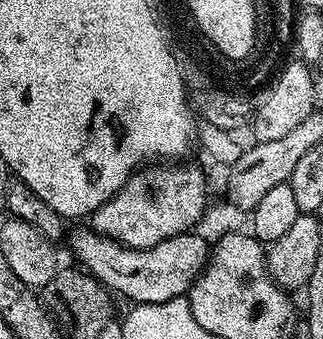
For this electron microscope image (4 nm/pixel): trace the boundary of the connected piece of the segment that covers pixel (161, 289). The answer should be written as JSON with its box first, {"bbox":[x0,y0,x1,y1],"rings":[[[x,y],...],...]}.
{"bbox":[72,227,210,305],"rings":[[[85,227],[72,237],[72,253],[81,261],[79,264],[117,298],[125,297],[128,303],[137,305],[166,303],[185,296],[208,263],[210,241],[198,234],[196,231],[179,233],[170,239],[162,239],[162,243],[154,247],[131,249],[91,227]]]}

